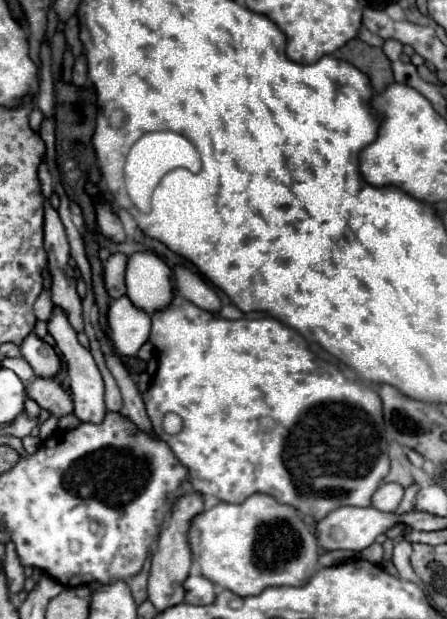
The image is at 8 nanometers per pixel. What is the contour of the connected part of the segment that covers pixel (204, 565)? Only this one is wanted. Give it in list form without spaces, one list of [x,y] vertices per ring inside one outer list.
[[[262,493],[238,505],[218,503],[198,513],[190,523],[188,543],[202,575],[240,597],[258,595],[266,587],[304,585],[318,565],[316,537],[298,511]]]

